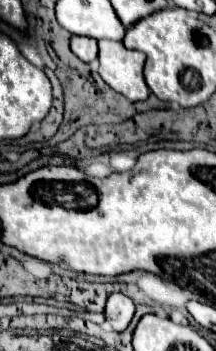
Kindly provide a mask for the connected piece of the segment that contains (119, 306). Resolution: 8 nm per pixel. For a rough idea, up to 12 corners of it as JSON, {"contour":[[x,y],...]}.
{"contour":[[123,293],[107,299],[105,319],[115,331],[125,331],[135,313]]}

